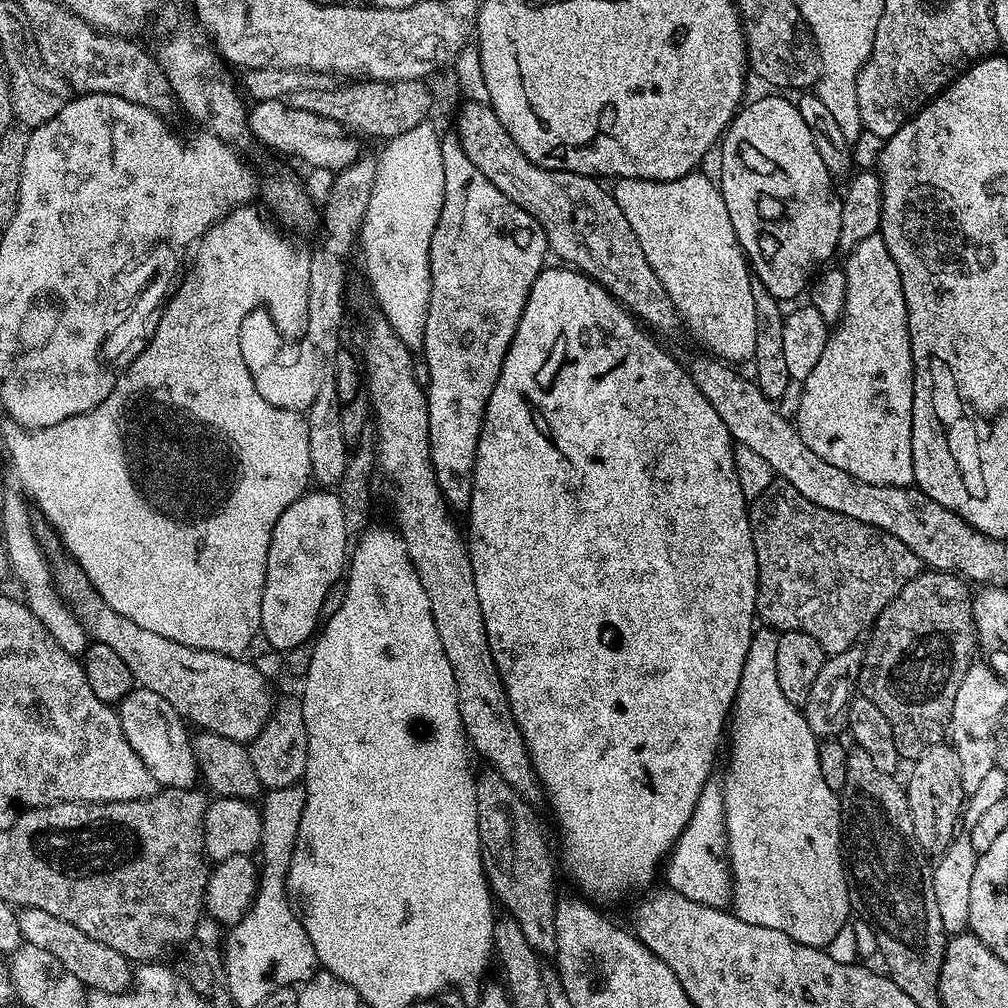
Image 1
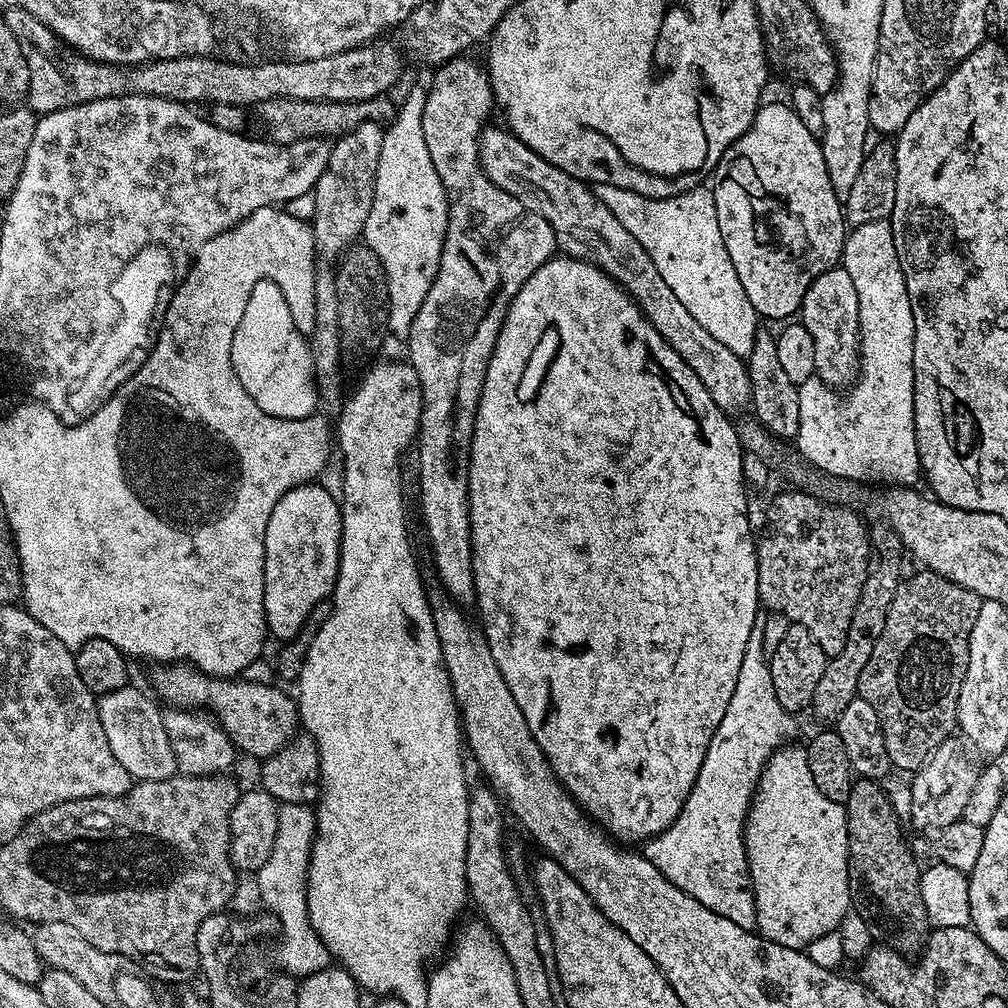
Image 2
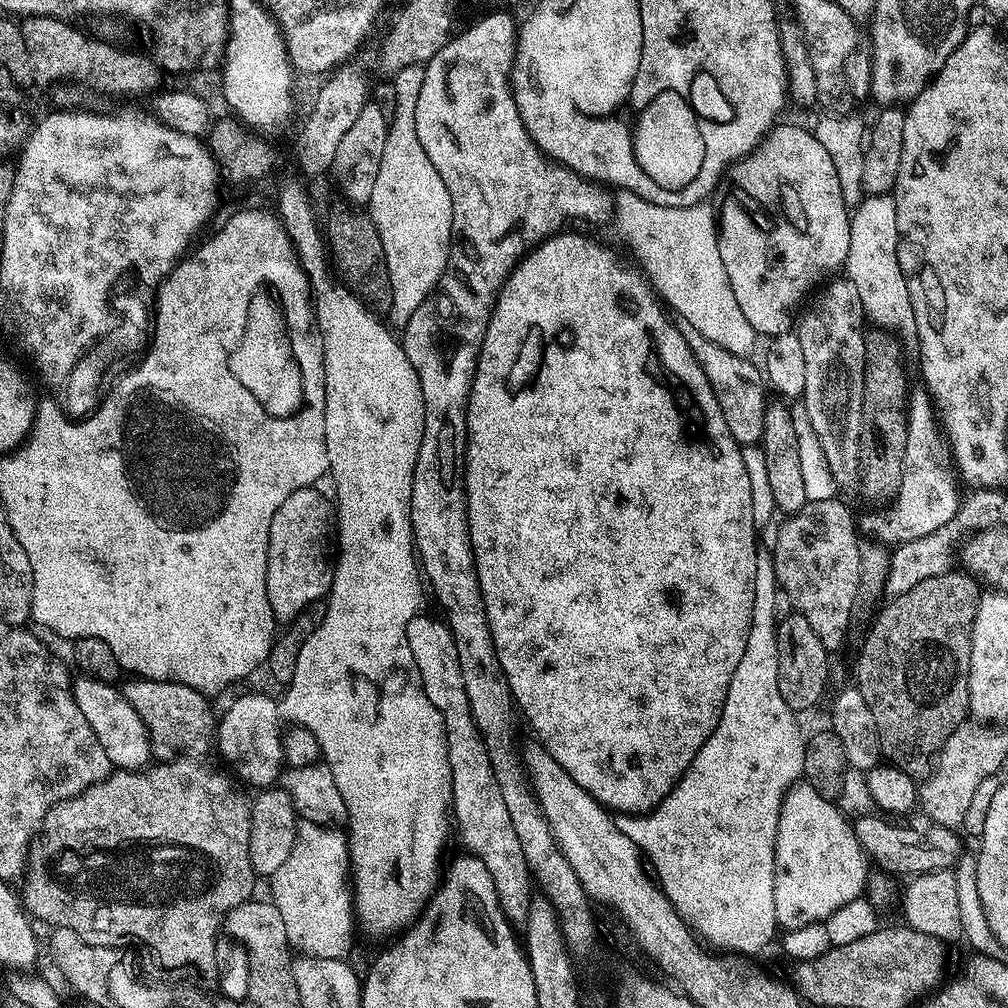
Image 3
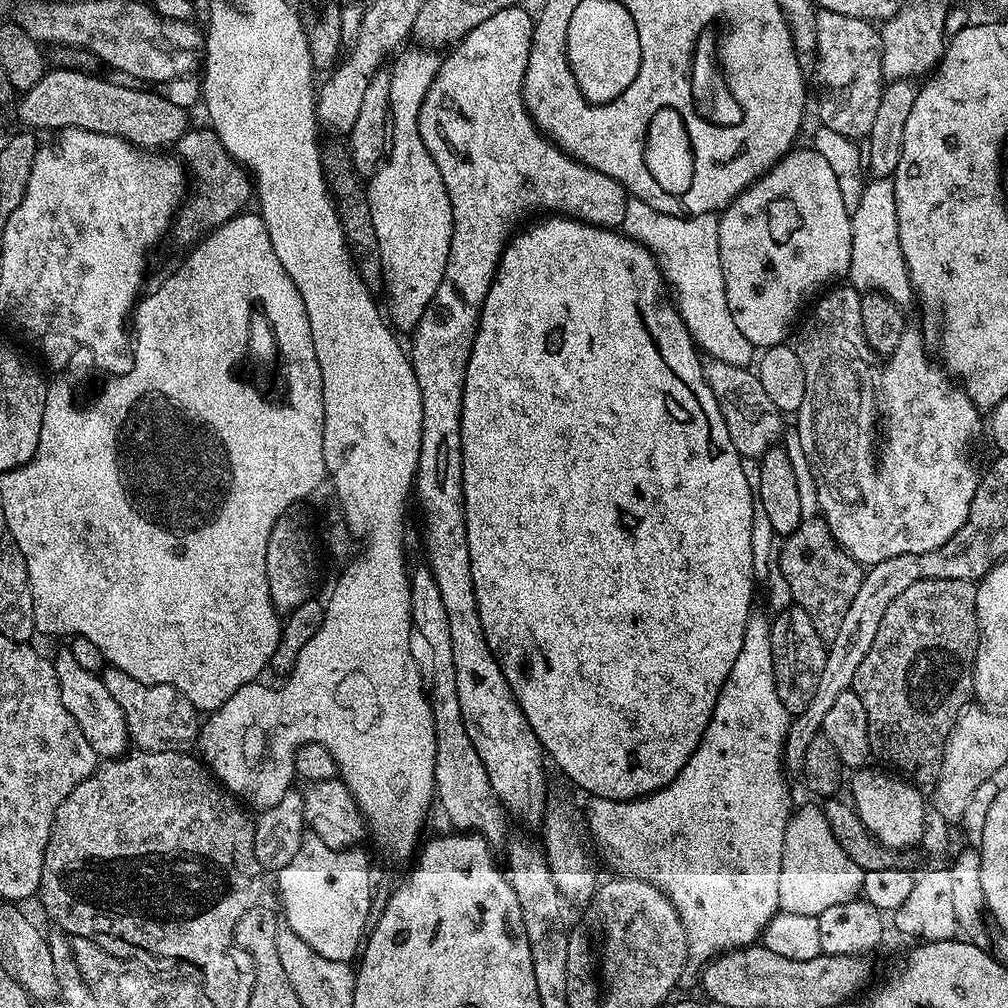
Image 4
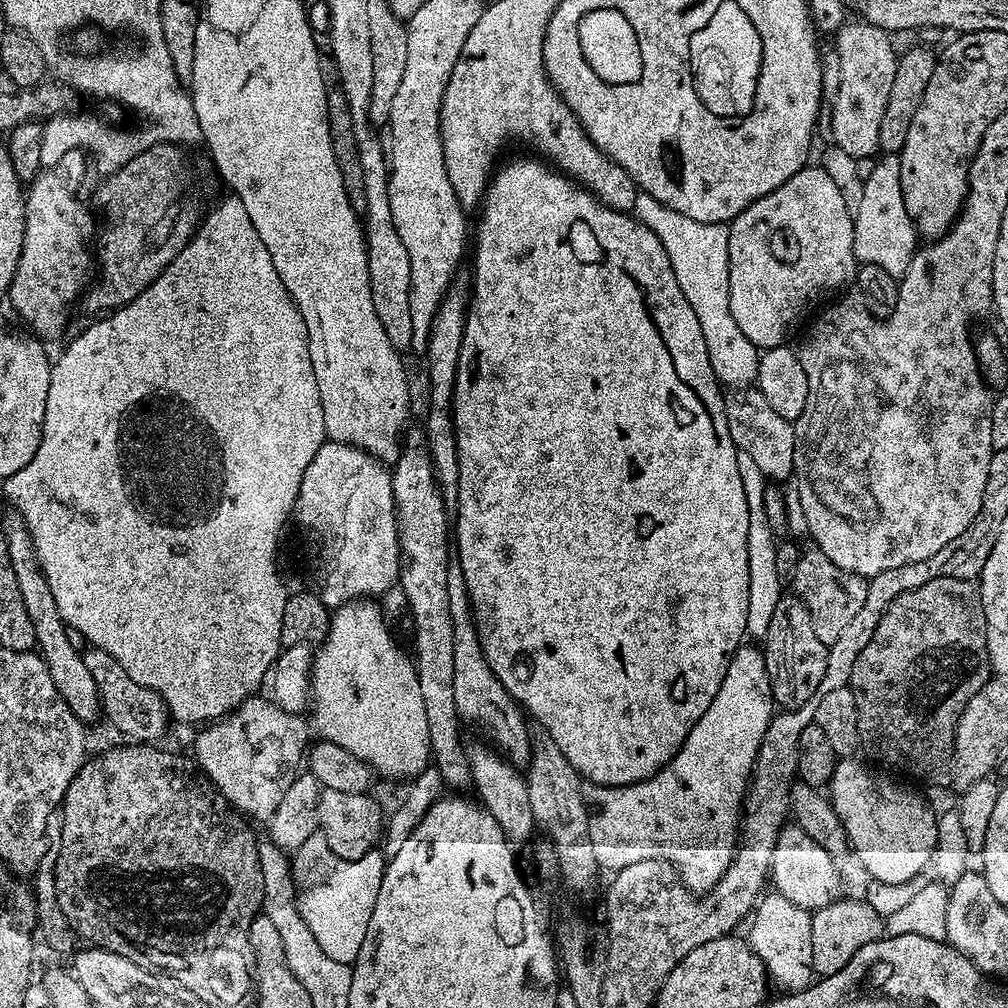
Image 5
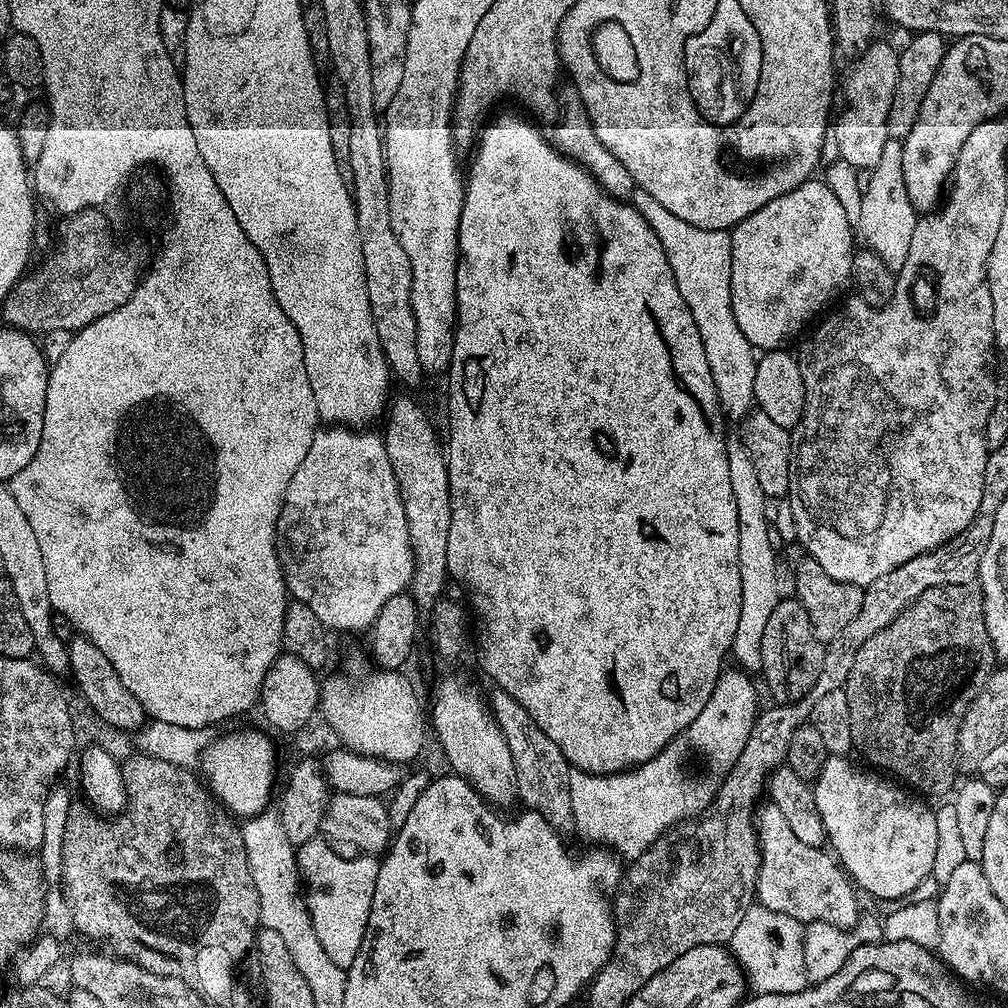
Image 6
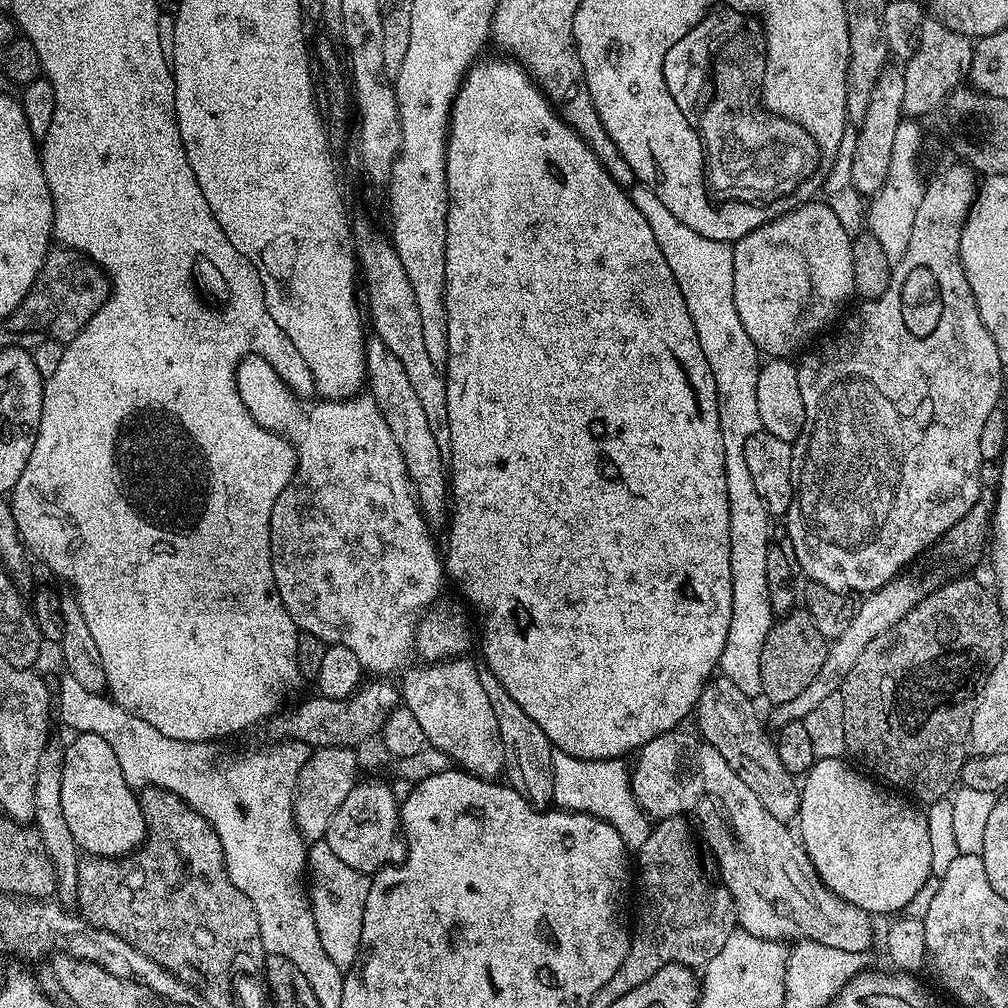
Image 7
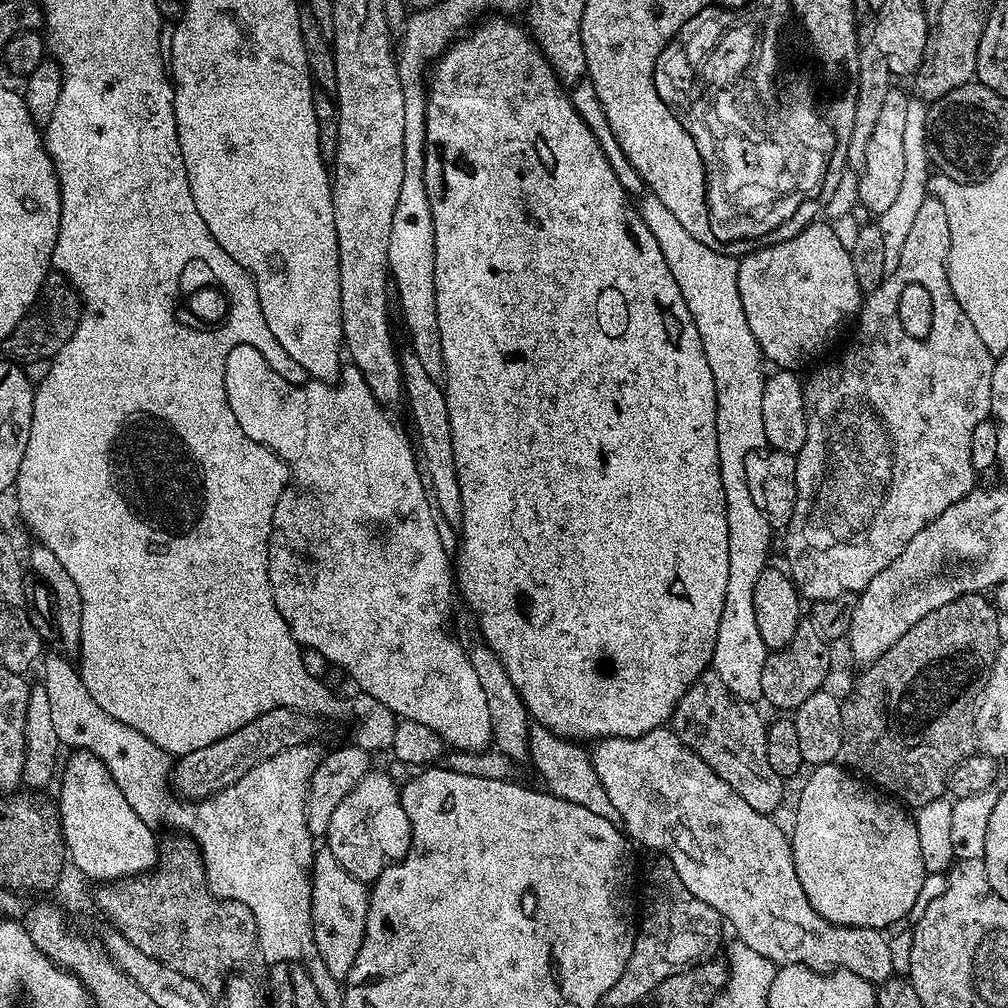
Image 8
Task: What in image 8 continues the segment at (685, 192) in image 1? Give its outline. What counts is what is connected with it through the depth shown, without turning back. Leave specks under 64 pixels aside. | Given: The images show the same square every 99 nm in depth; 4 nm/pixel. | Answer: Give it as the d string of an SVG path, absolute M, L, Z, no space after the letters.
M641 195L638 211L642 222L646 222L650 234L658 241L662 258L666 258L666 266L670 266L678 290L682 290L682 298L686 298L690 318L694 318L698 338L702 338L702 350L706 350L706 362L710 362L710 374L714 374L718 454L722 458L746 457L766 444L766 430L762 426L766 361L750 330L750 322L746 322L746 310L742 310L737 257L727 256L724 253L727 251L698 242L698 238L689 234L686 226L682 226L656 196Z

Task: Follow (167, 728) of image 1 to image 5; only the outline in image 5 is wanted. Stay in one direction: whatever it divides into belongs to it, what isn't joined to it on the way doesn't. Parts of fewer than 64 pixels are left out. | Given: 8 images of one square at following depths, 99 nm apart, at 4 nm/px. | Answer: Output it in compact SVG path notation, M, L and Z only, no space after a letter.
M11 514L4 520L2 535L8 543L10 562L14 566L14 576L18 588L22 590L22 602L26 605L26 614L30 614L30 622L34 622L34 638L39 655L44 657L50 670L50 678L54 678L54 686L58 686L58 694L70 706L72 713L85 725L91 726L96 716L101 715L98 690L94 686L94 678L90 678L90 670L86 670L83 655L70 642L66 642L66 630L69 625L58 614L58 606L54 606L54 594L50 594L50 586L46 586L44 576L40 572L40 563L36 561L36 551L32 548L32 539L24 519L18 514Z

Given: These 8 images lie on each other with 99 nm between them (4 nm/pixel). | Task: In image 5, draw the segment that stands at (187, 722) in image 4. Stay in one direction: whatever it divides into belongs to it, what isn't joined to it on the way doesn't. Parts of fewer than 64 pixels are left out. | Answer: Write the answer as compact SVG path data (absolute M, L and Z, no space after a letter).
M85 647L82 652L86 670L90 670L90 678L94 678L94 686L98 690L103 719L108 719L124 736L129 736L132 742L156 742L160 735L170 728L168 708L163 698L146 686L138 686L110 654L101 648Z

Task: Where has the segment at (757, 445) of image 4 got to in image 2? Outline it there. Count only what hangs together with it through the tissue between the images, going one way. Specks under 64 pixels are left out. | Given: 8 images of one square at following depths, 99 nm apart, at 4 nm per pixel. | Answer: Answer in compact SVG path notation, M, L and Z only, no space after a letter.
M485 127L480 135L480 165L494 182L506 194L518 198L524 208L546 218L556 232L557 249L574 260L585 260L597 264L615 284L619 284L635 300L642 314L662 334L662 338L698 374L702 386L710 390L710 398L718 402L723 412L735 414L739 408L748 408L752 402L751 380L744 356L734 354L727 346L722 346L718 338L706 334L706 329L694 319L694 314L682 306L682 301L675 296L674 290L662 282L658 266L642 250L638 238L610 214L603 199L583 180L558 170L546 158L542 158L526 142L522 142L507 127Z

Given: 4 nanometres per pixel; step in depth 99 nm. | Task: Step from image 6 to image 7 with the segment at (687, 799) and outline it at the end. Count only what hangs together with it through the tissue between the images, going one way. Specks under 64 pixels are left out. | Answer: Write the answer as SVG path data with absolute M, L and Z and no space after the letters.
M553 751L552 799L561 809L569 812L585 812L618 830L622 842L630 850L639 850L644 845L650 831L650 820L640 809L640 804L632 793L629 765L623 759L583 760L565 752Z

